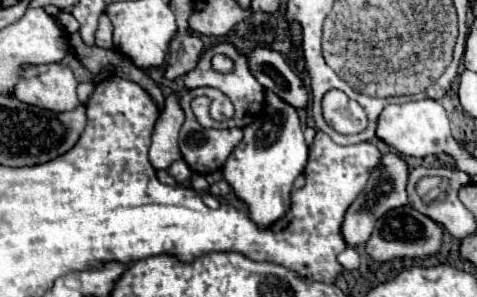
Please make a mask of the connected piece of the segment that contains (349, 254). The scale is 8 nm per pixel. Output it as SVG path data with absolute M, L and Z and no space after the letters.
M344 249L340 255L338 255L338 263L344 267L344 269L358 269L360 265L360 257L354 249Z

